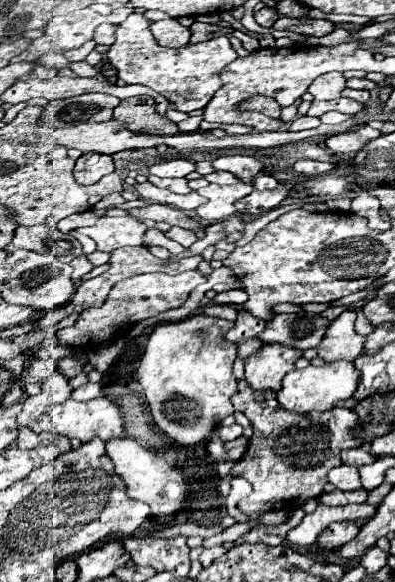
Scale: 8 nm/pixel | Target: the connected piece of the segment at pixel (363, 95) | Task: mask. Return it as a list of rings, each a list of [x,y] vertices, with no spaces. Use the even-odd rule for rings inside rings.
[[[343,88],[341,96],[353,98],[353,100],[357,100],[357,102],[365,102],[365,104],[367,104],[367,102],[371,100],[371,94],[367,90],[355,90],[351,88]]]

